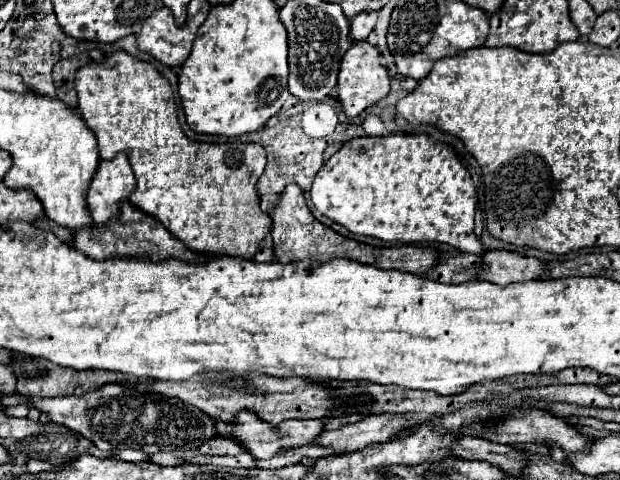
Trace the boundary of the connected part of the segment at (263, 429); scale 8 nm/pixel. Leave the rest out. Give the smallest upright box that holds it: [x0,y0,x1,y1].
[221,411,323,459]

